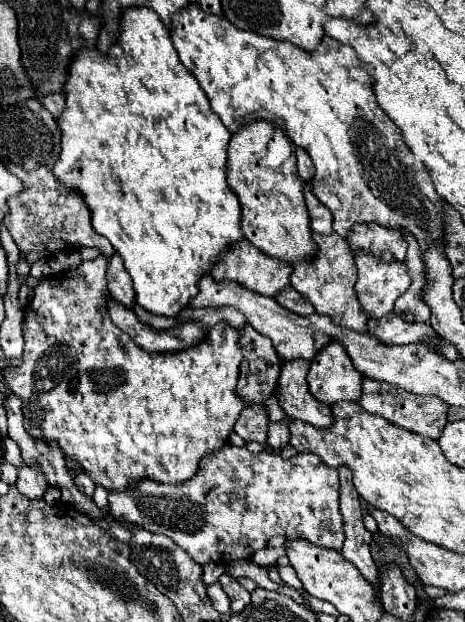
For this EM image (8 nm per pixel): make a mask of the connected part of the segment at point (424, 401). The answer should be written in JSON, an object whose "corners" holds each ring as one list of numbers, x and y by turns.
{"corners":[[371,378,363,380,363,396,361,396,359,404,369,414,377,414,377,416,385,418,387,422,391,422,395,426,401,426,409,432,427,436,431,440,437,440,441,436,441,430,447,424,447,420,445,420,447,418,447,410,445,410,447,406,441,398,413,394,413,392,407,392,407,390,395,386,395,384,377,382,377,380,371,380]]}

